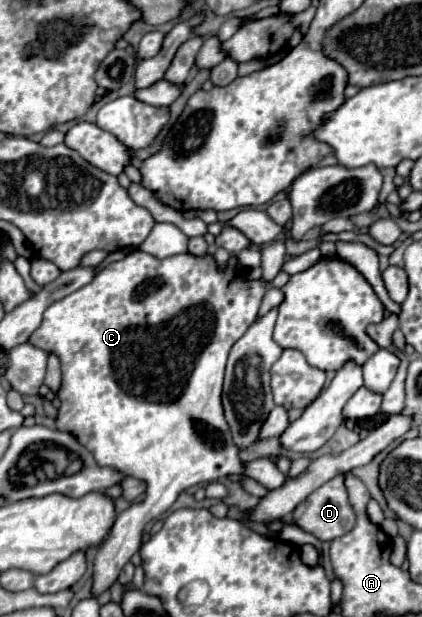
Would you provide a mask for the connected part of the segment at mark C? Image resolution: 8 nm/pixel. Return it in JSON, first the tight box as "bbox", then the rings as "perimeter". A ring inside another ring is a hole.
{"bbox":[28,252,288,596],"perimeter":[[[134,252],[124,260],[106,264],[90,284],[46,308],[44,320],[32,332],[28,344],[40,346],[48,354],[56,354],[60,360],[62,388],[58,398],[62,406],[56,418],[58,430],[76,434],[78,442],[94,454],[98,466],[120,470],[146,484],[146,500],[142,504],[132,504],[118,514],[112,536],[108,534],[98,546],[92,596],[100,596],[118,580],[122,566],[142,544],[144,526],[150,520],[164,516],[180,492],[198,484],[216,482],[228,474],[248,474],[268,490],[284,484],[286,476],[268,458],[264,458],[264,468],[244,468],[238,458],[238,448],[232,444],[220,396],[230,348],[258,318],[258,308],[266,290],[272,286],[282,288],[288,278],[288,274],[278,274],[272,282],[248,282],[246,270],[238,268],[234,258],[230,258],[224,272],[218,272],[210,254],[176,254],[158,260],[152,254]]]}

